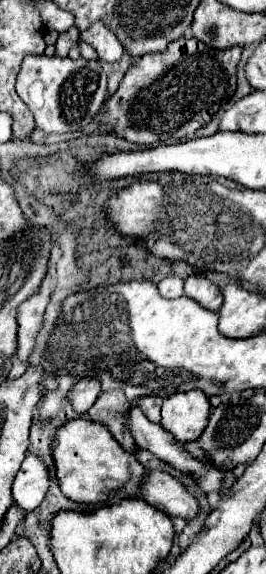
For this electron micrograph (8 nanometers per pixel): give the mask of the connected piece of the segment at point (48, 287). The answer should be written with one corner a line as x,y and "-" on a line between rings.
48,263
48,271
40,283
40,289
18,307
18,317
16,317
18,319
18,357
24,363
28,361
34,349
36,335
42,325
42,315
48,305
54,283
56,283
56,271
54,271
54,265

